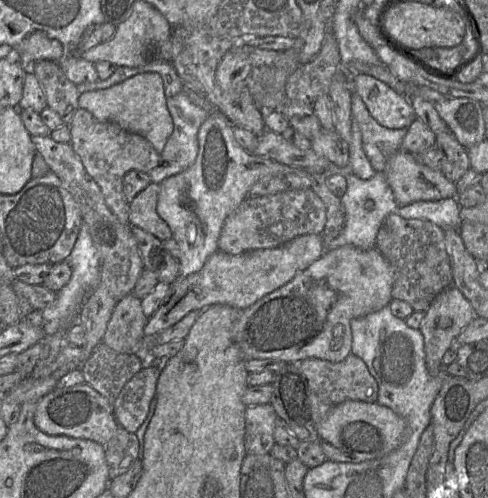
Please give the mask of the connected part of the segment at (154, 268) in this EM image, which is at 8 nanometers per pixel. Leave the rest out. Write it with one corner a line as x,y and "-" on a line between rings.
131,226
131,231
137,241
144,269
154,272
160,282
173,284
180,277
179,261
154,235
137,226

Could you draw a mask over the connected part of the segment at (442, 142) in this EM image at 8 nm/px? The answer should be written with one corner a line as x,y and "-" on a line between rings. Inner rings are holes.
448,131
436,135
436,146
443,153
441,172
457,183
470,169
468,149

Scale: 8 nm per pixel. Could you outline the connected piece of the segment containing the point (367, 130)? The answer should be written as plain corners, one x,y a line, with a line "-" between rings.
352,92
352,114
362,134
363,149
376,173
383,173
389,159
402,150
402,141
408,129
389,129
380,125
369,113
362,98

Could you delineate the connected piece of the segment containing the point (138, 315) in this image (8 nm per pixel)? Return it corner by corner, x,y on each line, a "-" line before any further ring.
130,293
116,303
102,343
119,353
144,355
147,321
141,300

